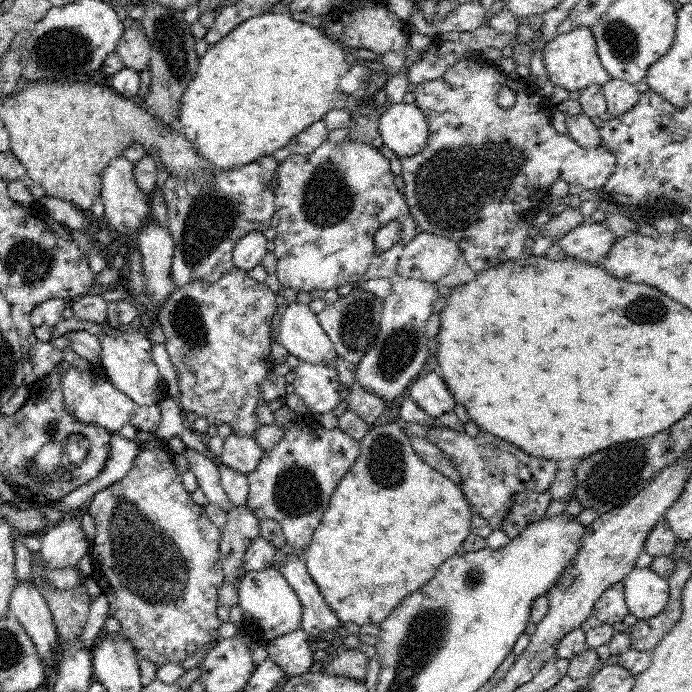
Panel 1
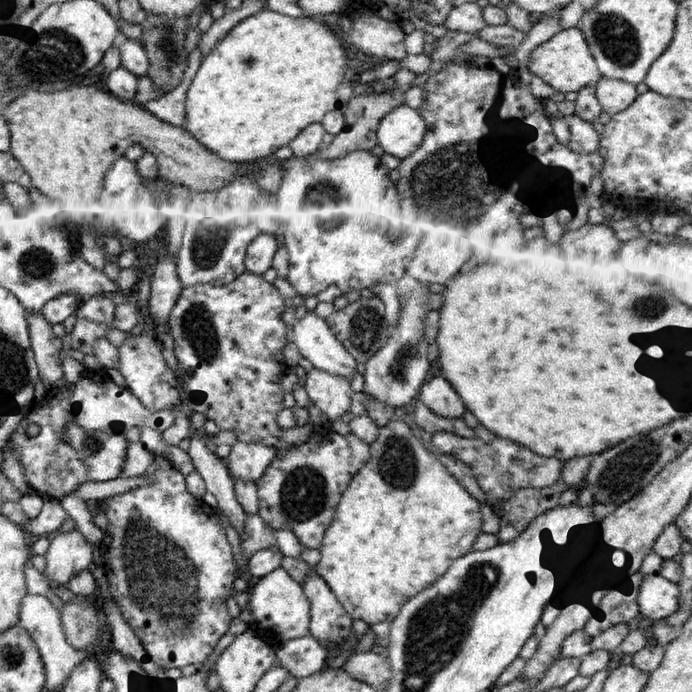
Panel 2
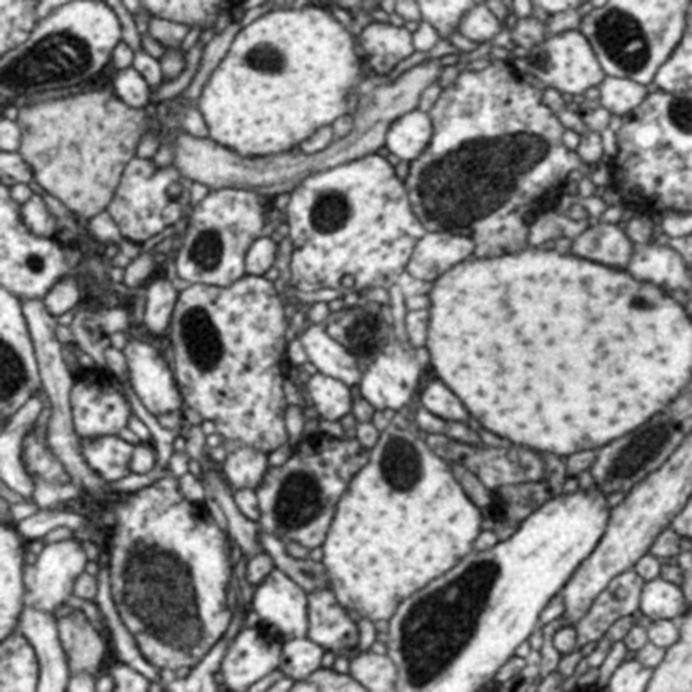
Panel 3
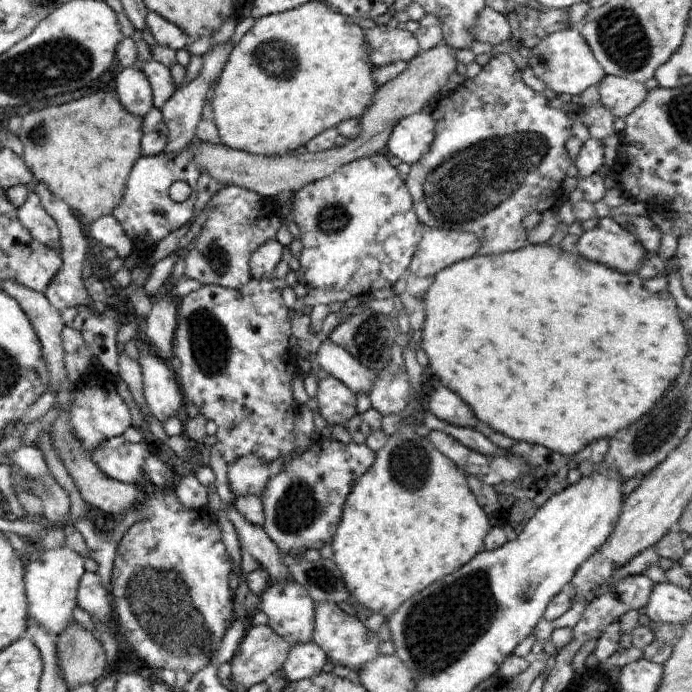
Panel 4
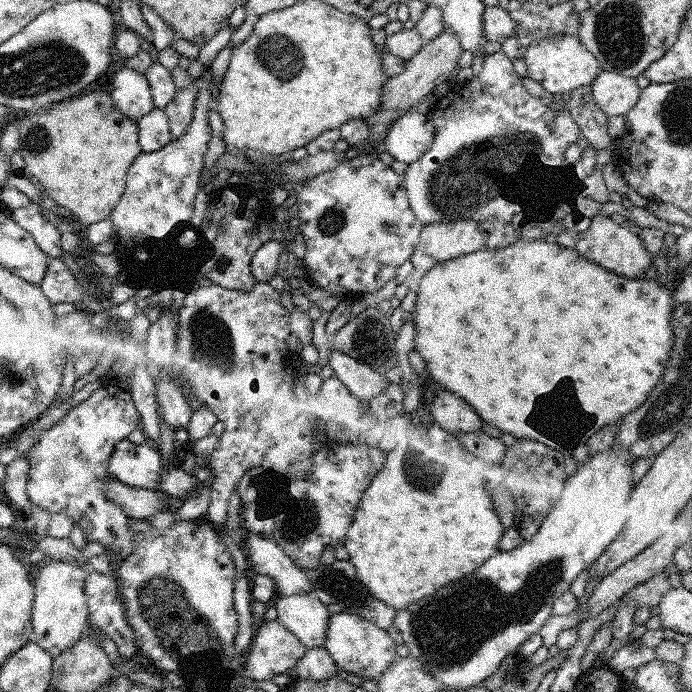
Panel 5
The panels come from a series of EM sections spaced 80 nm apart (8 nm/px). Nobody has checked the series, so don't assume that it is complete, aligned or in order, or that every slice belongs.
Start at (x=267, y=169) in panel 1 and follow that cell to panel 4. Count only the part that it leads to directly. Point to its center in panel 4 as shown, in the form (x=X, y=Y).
(x=243, y=221)

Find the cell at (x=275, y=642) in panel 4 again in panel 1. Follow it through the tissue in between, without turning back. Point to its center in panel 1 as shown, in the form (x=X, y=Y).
(x=227, y=669)

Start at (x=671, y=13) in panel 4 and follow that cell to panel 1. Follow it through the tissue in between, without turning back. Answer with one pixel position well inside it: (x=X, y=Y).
(x=637, y=30)

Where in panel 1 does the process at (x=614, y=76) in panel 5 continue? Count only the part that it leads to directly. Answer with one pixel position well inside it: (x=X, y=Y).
(x=621, y=96)

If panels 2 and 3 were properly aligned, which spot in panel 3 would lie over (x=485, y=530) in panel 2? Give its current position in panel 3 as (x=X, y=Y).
(x=479, y=530)

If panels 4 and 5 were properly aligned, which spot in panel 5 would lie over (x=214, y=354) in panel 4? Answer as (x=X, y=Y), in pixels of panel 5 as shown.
(x=208, y=355)

